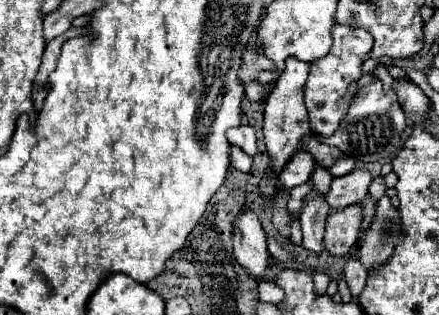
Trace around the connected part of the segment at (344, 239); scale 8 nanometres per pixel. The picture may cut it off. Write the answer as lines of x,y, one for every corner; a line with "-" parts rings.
353,205
349,209
331,211
325,223
325,237
323,247
331,255
347,255
349,249
357,243
359,225
361,225
361,207

